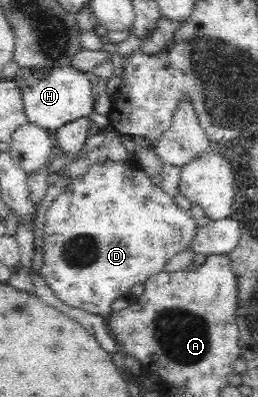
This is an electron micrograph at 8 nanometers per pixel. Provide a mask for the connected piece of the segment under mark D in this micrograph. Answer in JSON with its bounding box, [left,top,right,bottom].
[39,160,201,316]

